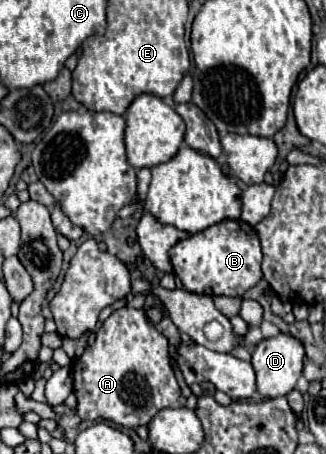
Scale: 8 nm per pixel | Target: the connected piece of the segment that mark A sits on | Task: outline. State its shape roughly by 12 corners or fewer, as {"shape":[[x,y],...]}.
{"shape":[[144,310],[72,364],[76,412],[124,428],[186,398]]}

